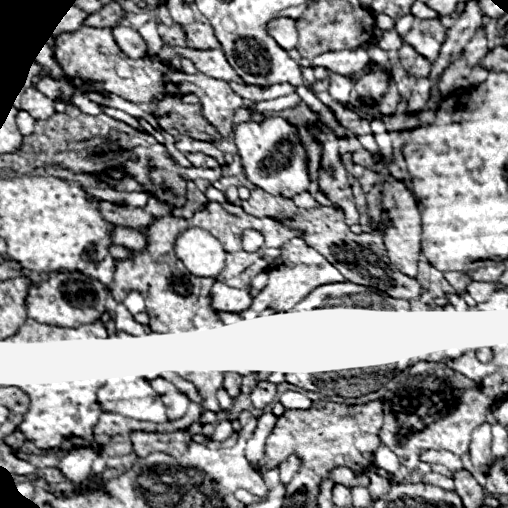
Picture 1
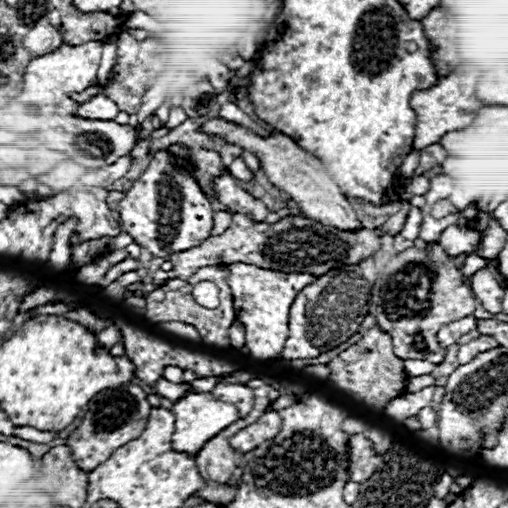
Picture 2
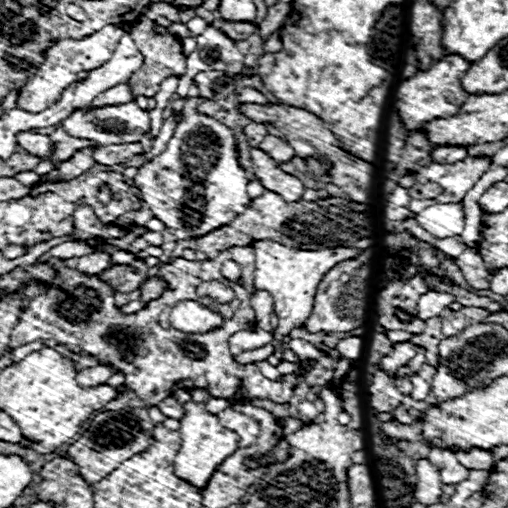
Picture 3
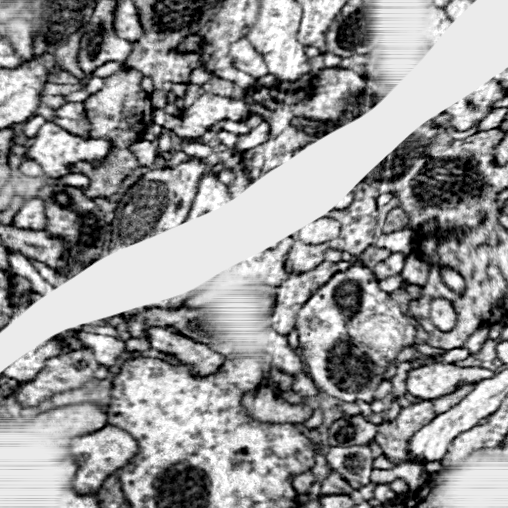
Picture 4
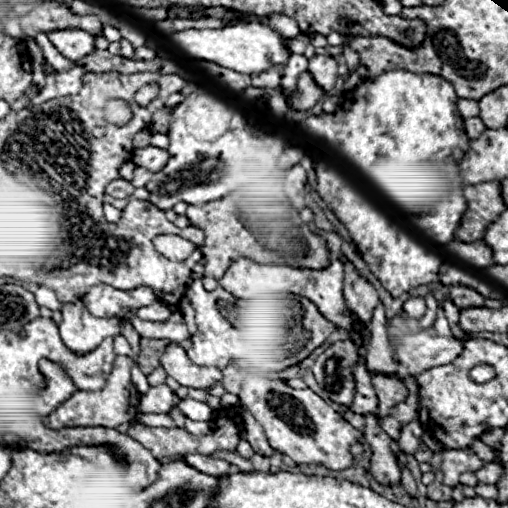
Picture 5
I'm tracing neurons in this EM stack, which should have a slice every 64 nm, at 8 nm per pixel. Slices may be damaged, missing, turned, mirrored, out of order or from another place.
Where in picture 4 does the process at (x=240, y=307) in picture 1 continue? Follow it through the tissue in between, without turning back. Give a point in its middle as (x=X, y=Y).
(x=258, y=135)

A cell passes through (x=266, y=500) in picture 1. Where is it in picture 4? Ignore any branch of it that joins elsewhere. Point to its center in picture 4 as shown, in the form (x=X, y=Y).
(x=99, y=44)

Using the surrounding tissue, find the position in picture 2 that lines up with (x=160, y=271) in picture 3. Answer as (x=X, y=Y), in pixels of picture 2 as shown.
(x=133, y=298)

